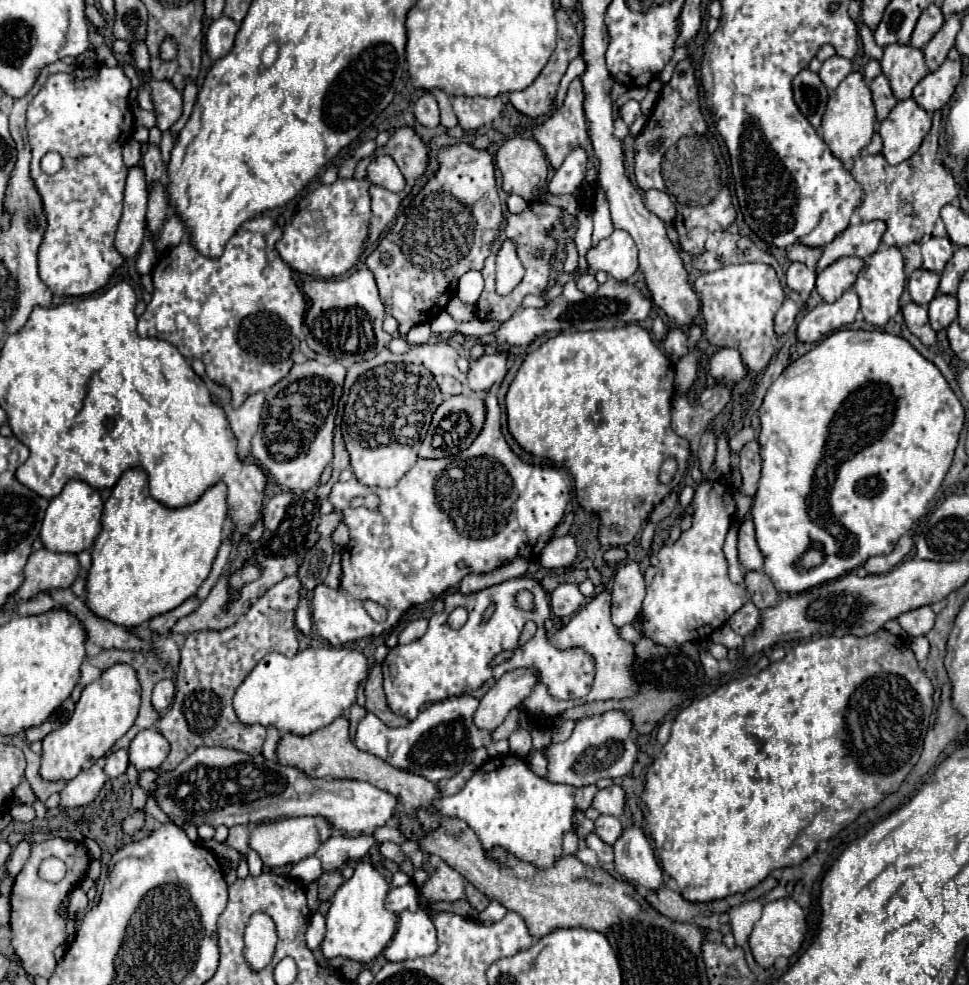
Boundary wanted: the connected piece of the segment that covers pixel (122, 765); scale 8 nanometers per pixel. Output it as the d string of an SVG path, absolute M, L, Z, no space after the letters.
M116 750L106 758L104 772L108 778L118 778L128 768L128 750Z

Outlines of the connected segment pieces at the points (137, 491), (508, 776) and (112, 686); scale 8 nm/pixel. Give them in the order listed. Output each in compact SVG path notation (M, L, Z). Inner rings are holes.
M126 470L104 504L102 530L90 550L92 566L86 578L86 606L98 618L110 620L112 624L124 626L128 630L146 624L154 616L178 608L182 602L192 598L200 584L206 580L222 544L226 514L226 486L222 482L208 488L202 498L190 506L166 508L148 494L146 474L142 470Z
M502 756L502 758L492 758L492 760L484 762L458 794L436 798L434 800L434 808L438 810L436 814L418 810L418 820L426 830L434 830L438 826L440 816L462 818L476 832L476 836L484 848L502 846L502 848L510 850L512 854L516 854L520 860L532 862L538 868L550 868L556 862L556 858L562 856L562 834L572 828L574 790L576 790L574 786L552 784L546 778L536 776L530 770L530 766L526 762L522 762L520 758Z
M116 664L108 668L96 682L82 690L72 718L60 730L50 732L42 740L40 776L48 782L68 782L82 770L88 770L96 760L106 756L118 738L130 730L138 716L138 708L140 684L136 680L134 668L128 664Z

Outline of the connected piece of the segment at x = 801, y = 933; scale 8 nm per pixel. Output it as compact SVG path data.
M792 898L774 900L774 902L764 904L762 918L752 928L750 950L752 950L752 956L758 966L770 968L778 956L786 956L786 958L794 956L800 950L804 936L806 936L806 918L804 918L800 904L794 902Z

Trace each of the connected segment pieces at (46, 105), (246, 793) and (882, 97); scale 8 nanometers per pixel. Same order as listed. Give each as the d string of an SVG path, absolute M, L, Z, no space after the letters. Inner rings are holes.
M96 62L92 68L78 66L74 72L50 74L28 106L26 128L28 142L32 146L30 176L42 196L48 224L38 250L38 270L40 280L56 296L84 296L102 290L124 260L114 248L114 236L122 218L124 186L128 176L128 166L122 160L122 148L134 126L134 116L128 104L130 88L130 80L120 68L110 68ZM48 152L58 152L62 156L62 168L52 176L44 174L40 168L40 160Z
M196 748L174 770L160 772L156 790L152 792L166 816L182 824L208 824L212 828L224 824L258 824L296 816L322 816L344 836L372 834L384 826L396 806L396 798L368 782L310 778L294 766L268 762L262 754L250 756L228 748Z
M884 74L876 76L870 84L870 90L872 90L872 100L874 100L874 106L876 106L876 118L882 122L886 120L886 116L892 112L892 108L896 106L896 98L890 90L890 84L886 80Z

